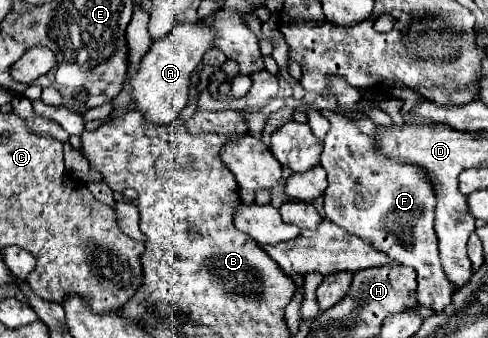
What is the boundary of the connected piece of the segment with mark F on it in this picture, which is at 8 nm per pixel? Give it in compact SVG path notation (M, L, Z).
M330 112L328 120L330 130L320 158L320 164L328 172L328 188L324 192L326 218L350 234L364 238L372 248L388 254L394 262L414 268L418 272L418 304L442 312L456 286L446 280L440 264L434 232L436 194L426 172L420 166L380 156L374 150L372 138L356 128L352 116Z

